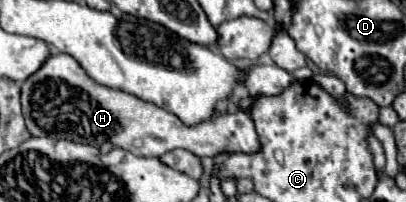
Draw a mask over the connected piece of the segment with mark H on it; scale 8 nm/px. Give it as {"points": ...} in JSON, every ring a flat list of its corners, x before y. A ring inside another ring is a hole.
{"points":[[51,54,43,66,21,84,21,112,31,136,49,136,93,146,111,140,115,146,137,156,163,156,175,148,185,148,203,158,219,152,255,152,259,144,253,120,249,120,249,114,243,110,235,114,219,112,213,120,191,128,151,102,97,84,69,54]]}

